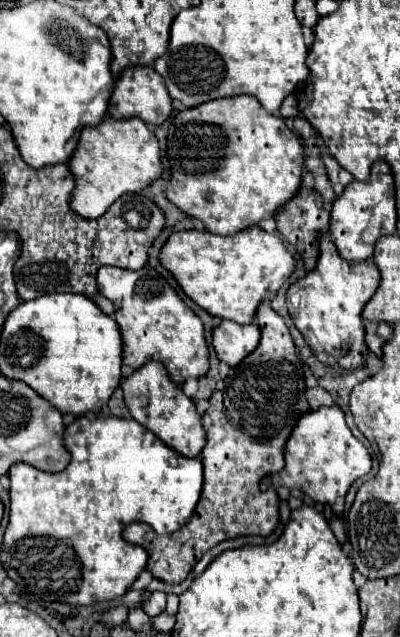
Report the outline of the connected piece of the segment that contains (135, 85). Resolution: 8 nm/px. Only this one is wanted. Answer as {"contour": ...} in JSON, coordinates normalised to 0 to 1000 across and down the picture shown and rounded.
{"contour":[[[328,104],[313,107],[313,113],[298,119],[288,144],[278,148],[273,157],[273,179],[288,188],[313,188],[313,185],[353,185],[368,195],[398,198],[408,195],[433,176],[433,154],[423,151],[408,122],[378,107],[378,104]]]}

